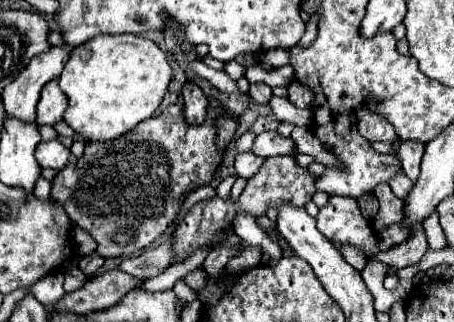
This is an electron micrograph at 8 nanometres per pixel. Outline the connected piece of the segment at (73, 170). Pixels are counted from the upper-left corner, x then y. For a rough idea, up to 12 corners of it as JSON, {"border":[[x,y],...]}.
{"border":[[219,102],[87,142],[51,198],[103,258],[157,240],[211,182]]}

